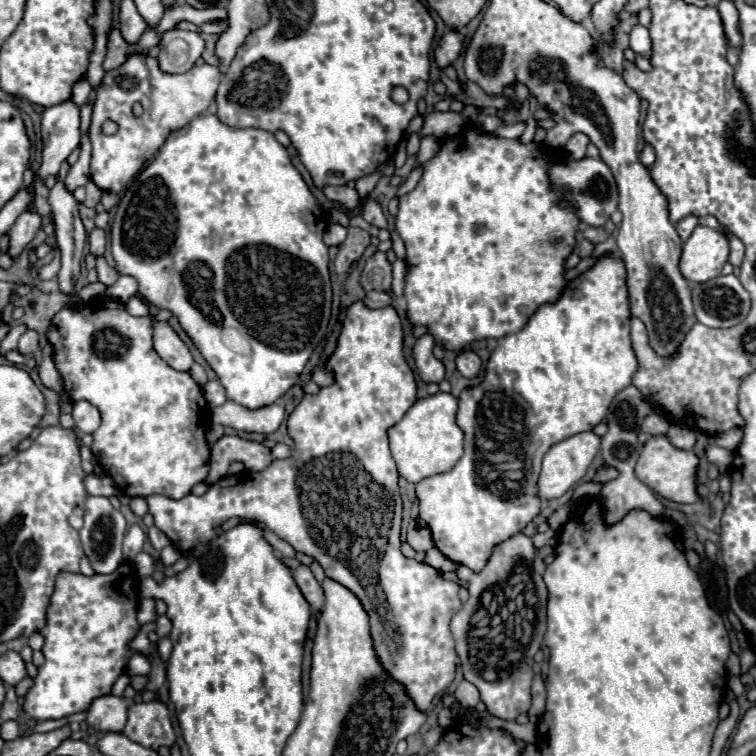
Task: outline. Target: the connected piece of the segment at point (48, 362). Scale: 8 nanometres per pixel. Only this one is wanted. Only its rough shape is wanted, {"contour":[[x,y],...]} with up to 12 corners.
{"contour":[[52,344],[42,348],[40,380],[44,386],[62,392],[62,376],[54,366]]}

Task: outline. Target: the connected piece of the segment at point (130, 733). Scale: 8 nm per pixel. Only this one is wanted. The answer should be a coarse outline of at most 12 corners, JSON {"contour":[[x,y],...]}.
{"contour":[[132,704],[124,736],[144,748],[174,746],[168,706]]}

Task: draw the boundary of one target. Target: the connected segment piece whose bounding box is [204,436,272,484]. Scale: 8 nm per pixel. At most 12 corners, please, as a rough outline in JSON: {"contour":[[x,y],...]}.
{"contour":[[222,436],[210,448],[204,482],[226,476],[236,460],[248,470],[272,464],[270,448],[238,436]]}

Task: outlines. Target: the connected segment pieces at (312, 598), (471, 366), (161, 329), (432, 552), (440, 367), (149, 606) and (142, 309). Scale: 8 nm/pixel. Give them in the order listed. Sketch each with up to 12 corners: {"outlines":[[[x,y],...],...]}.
{"outlines":[[[300,564],[292,574],[300,592],[316,612],[324,592],[310,568]],[[472,350],[456,358],[456,368],[464,378],[480,374],[482,362]],[[154,322],[154,348],[174,370],[188,372],[190,350],[168,322]],[[438,548],[426,552],[426,564],[440,572],[456,572],[458,562],[448,560]],[[428,334],[412,348],[418,374],[426,384],[444,380],[444,364],[434,358]],[[142,598],[138,604],[138,622],[154,622],[156,598]],[[130,298],[126,310],[136,316],[148,316],[148,306],[140,298]]]}

